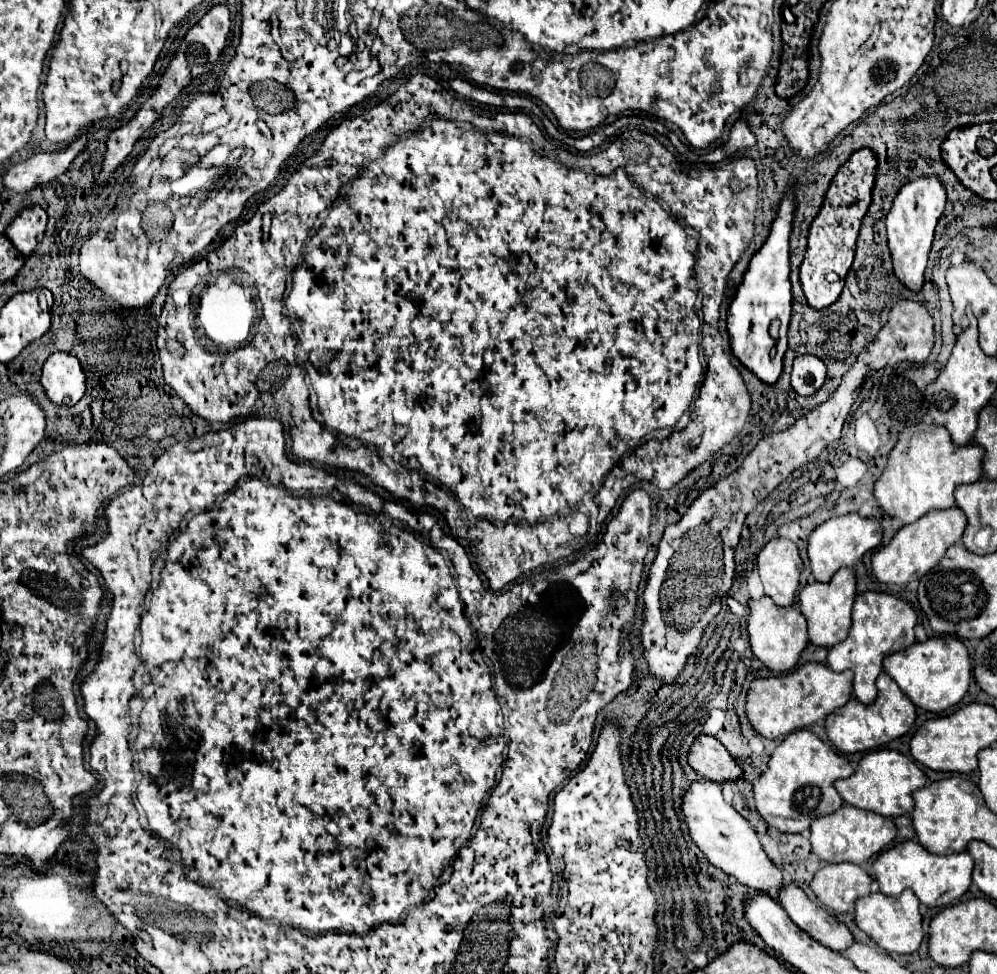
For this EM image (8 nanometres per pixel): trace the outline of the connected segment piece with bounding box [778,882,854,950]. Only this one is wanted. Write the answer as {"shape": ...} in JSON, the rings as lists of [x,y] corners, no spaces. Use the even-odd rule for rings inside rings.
{"shape":[[[784,882],[778,890],[778,896],[778,902],[790,920],[826,948],[844,950],[854,942],[844,922],[836,920],[832,914],[812,902],[798,884]]]}

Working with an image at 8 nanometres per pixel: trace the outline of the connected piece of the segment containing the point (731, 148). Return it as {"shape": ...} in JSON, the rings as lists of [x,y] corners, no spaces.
{"shape":[[[736,122],[732,126],[732,132],[730,132],[730,138],[726,142],[726,150],[730,154],[734,152],[740,152],[740,150],[746,150],[746,148],[752,148],[756,144],[756,138],[754,134],[750,132],[750,128],[746,126],[746,122]]]}

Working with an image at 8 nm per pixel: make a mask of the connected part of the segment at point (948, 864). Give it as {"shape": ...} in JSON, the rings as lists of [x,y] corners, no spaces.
{"shape":[[[906,840],[878,854],[872,868],[874,868],[876,882],[880,884],[880,890],[884,894],[898,896],[902,890],[910,888],[924,906],[938,908],[938,906],[948,906],[956,902],[968,890],[972,882],[970,876],[972,876],[974,862],[968,852],[942,856],[942,854],[928,852],[914,840]]]}

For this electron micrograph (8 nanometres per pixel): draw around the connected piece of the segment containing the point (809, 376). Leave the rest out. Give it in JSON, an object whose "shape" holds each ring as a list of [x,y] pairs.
{"shape":[[[810,354],[796,356],[790,376],[790,384],[796,394],[812,396],[824,384],[824,380],[826,380],[826,366],[820,358]]]}

